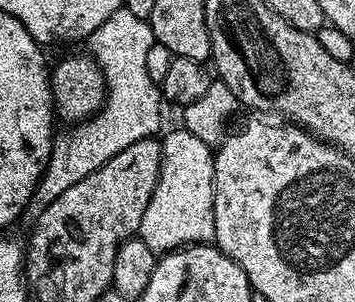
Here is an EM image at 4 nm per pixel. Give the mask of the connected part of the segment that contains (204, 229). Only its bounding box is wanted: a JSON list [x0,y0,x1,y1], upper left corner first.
[139,126,215,254]

